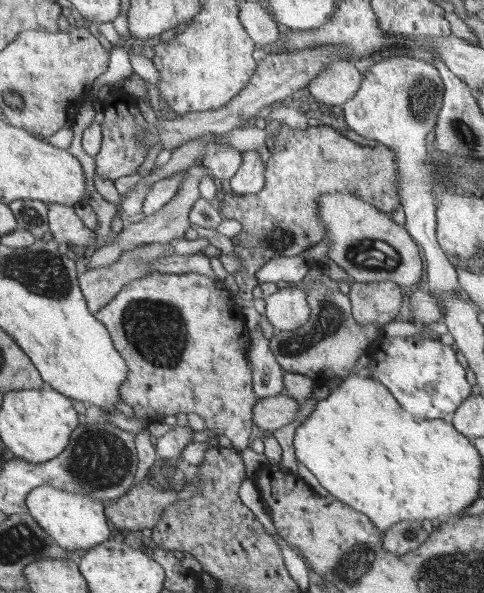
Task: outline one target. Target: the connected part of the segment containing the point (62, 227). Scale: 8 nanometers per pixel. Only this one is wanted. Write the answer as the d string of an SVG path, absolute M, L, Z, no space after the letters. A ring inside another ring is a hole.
M61 203L48 204L48 231L52 233L52 239L59 243L67 243L83 252L95 249L97 234L87 228L83 221L77 217L73 207Z

